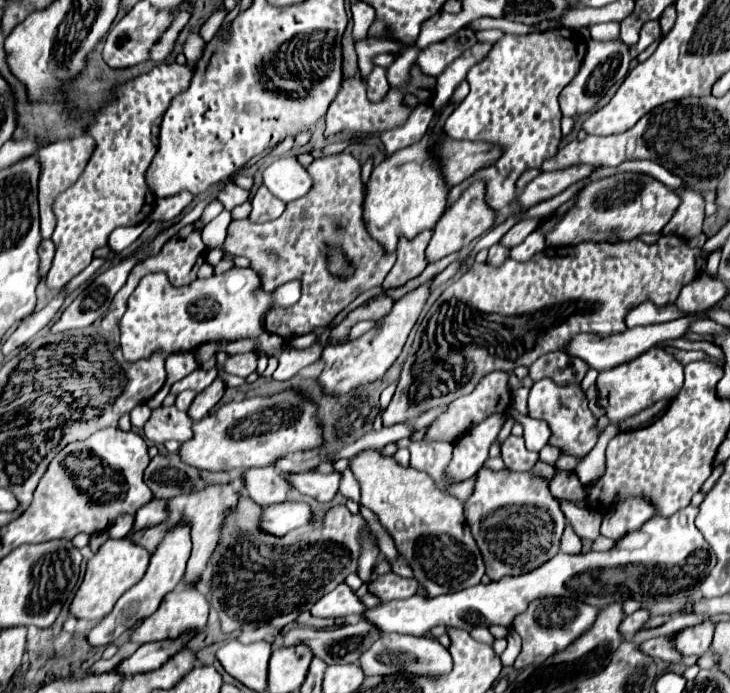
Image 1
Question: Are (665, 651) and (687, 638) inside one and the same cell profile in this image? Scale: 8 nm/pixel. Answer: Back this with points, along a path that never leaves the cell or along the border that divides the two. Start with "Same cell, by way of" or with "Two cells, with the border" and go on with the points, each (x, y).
Two cells, with the border (675, 634), (675, 648), (678, 651), (680, 651), (682, 655), (700, 656)

